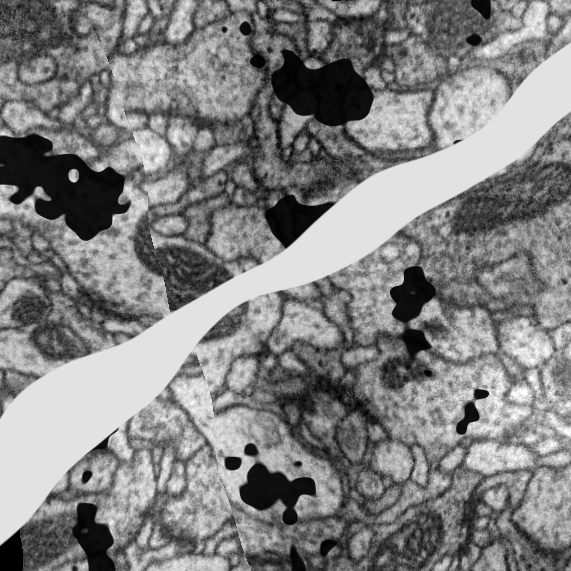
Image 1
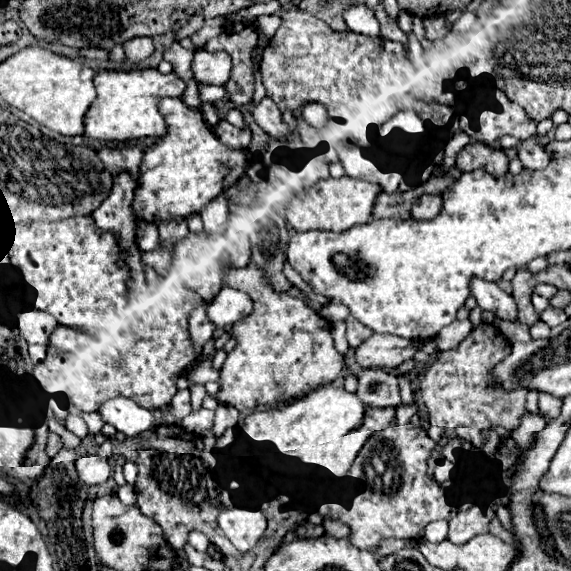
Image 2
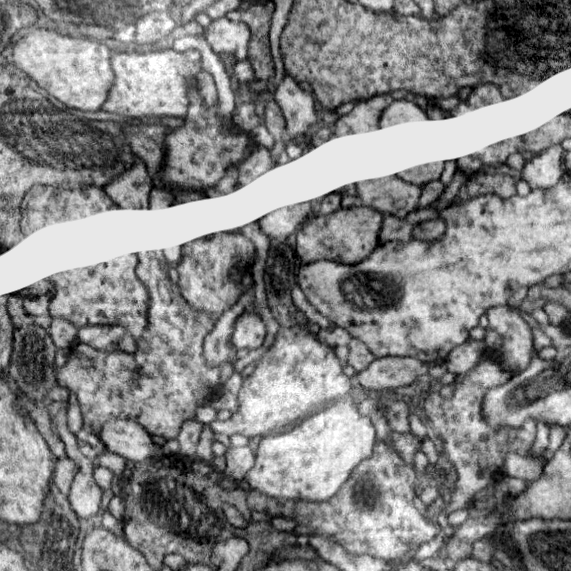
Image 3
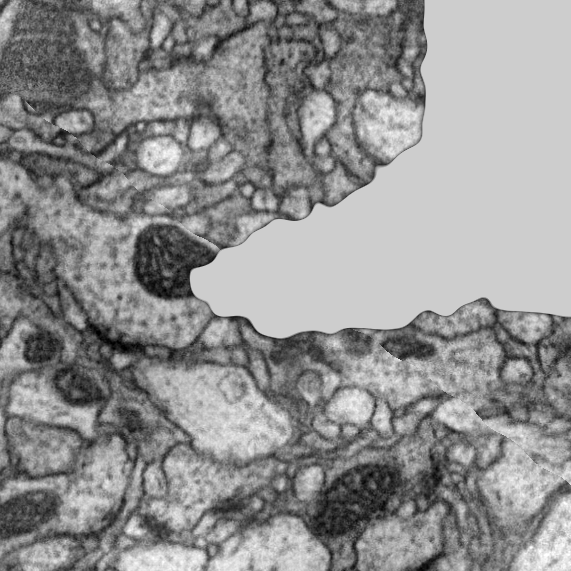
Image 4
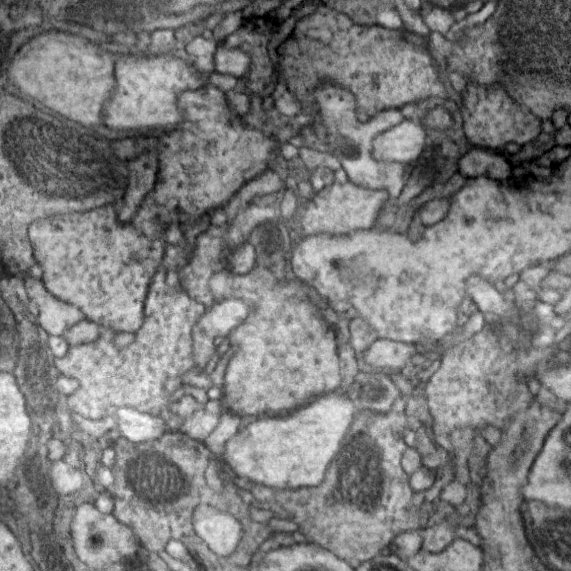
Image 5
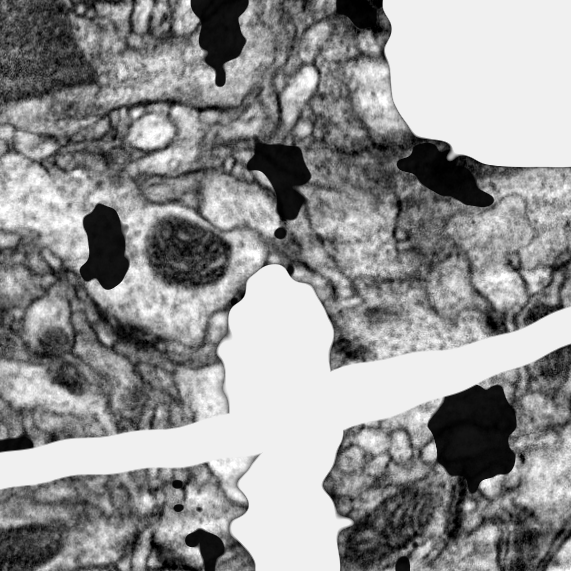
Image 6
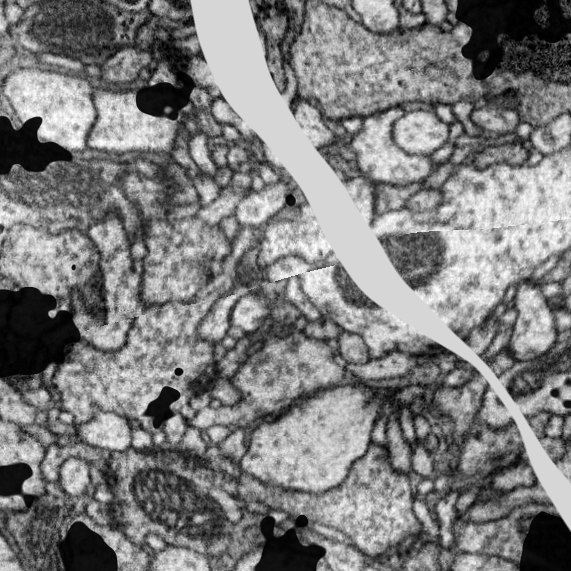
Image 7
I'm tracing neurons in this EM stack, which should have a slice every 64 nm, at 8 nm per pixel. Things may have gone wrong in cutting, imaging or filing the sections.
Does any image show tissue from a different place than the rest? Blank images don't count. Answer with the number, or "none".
none

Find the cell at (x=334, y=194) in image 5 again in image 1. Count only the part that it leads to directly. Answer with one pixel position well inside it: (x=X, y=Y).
(x=234, y=233)

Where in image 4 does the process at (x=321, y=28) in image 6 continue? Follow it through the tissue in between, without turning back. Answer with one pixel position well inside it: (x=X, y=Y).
(x=319, y=74)

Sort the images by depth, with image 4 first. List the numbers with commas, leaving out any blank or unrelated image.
4, 1, 6, 7, 3, 2, 5

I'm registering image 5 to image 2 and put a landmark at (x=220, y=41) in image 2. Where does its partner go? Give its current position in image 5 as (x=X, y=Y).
(x=242, y=34)

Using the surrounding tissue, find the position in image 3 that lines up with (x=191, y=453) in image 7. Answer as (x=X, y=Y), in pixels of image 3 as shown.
(x=202, y=464)

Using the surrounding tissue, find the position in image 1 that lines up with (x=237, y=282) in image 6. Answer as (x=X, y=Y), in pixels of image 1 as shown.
(x=254, y=329)

